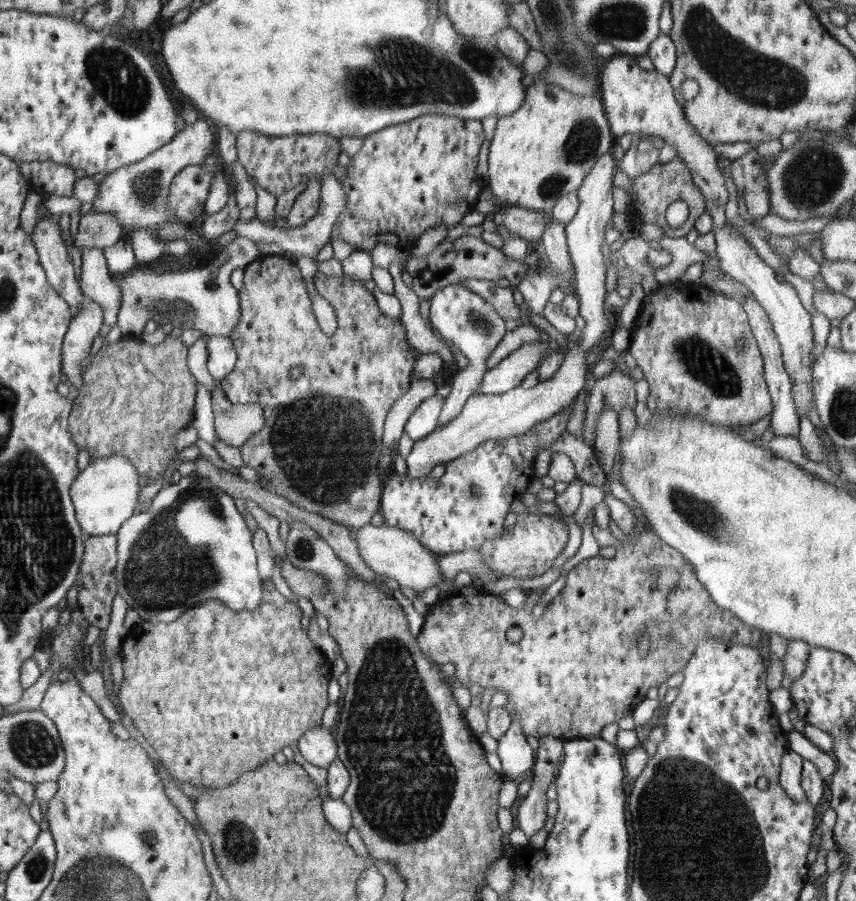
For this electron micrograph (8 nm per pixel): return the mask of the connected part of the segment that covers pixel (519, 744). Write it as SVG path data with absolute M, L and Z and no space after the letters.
M511 718L509 730L503 734L503 738L497 740L497 756L501 758L501 776L519 782L519 776L525 778L531 774L535 756L533 750L527 746L525 736L521 734L519 720Z

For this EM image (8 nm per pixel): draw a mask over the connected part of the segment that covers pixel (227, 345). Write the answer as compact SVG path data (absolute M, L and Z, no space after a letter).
M211 336L205 338L207 342L207 370L215 378L215 382L221 382L227 378L227 374L233 372L237 362L237 350L233 346L231 338L225 336Z

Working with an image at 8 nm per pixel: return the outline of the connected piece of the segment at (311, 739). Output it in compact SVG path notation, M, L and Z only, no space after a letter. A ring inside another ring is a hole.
M321 726L305 732L295 742L295 746L301 752L301 756L309 764L313 764L317 768L325 768L325 770L331 766L331 762L335 762L335 756L339 756L339 754L335 754L335 744L337 742L333 740L333 736Z

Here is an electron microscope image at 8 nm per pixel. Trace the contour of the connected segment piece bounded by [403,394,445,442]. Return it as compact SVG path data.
M437 394L431 396L431 398L427 398L427 400L423 400L413 410L413 414L407 418L403 432L407 432L407 436L413 442L423 440L425 436L429 436L437 428L437 422L439 422L439 414L443 410L443 404L445 404L445 398L441 398Z

